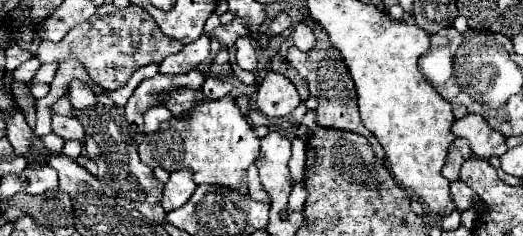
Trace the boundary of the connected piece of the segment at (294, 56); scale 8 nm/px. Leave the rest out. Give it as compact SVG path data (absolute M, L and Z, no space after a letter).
M305 22L305 24L313 28L315 46L313 46L313 50L307 50L307 52L297 50L295 45L291 46L289 52L287 52L287 62L301 74L301 78L309 84L311 96L317 98L317 102L319 102L319 106L317 106L317 124L325 126L325 128L339 128L339 130L349 130L349 132L357 132L357 134L365 136L369 140L369 144L373 146L375 156L383 160L385 152L383 152L381 144L363 126L363 122L359 118L357 90L353 86L353 80L349 78L349 70L345 66L345 60L341 58L341 54L337 54L335 46L329 42L329 34L325 34L325 28L319 22Z

